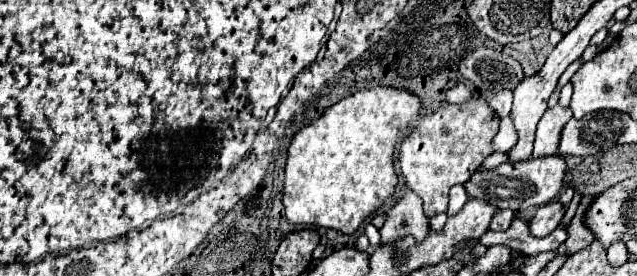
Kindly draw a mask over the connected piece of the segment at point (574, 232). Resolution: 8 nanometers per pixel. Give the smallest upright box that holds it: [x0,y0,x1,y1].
[565,197,595,255]

